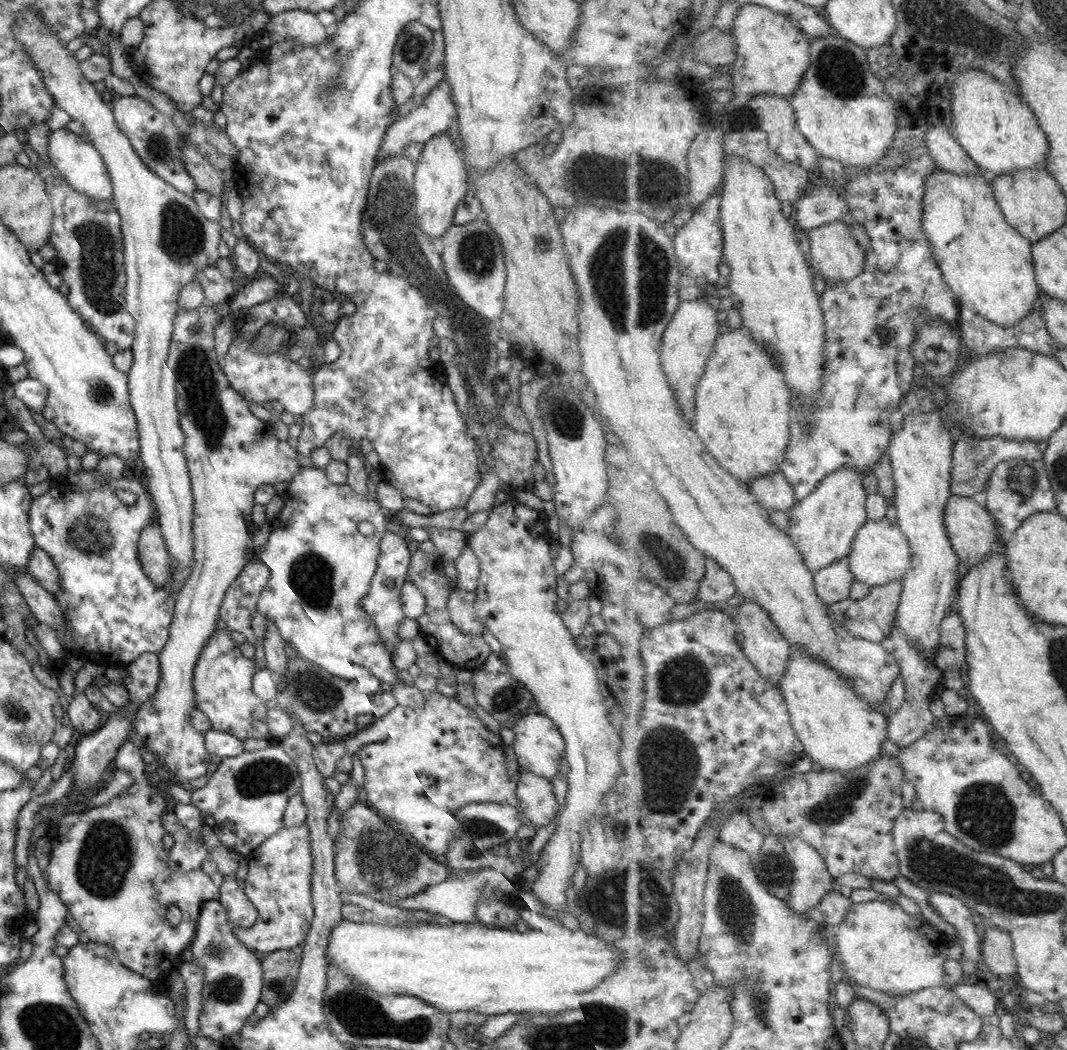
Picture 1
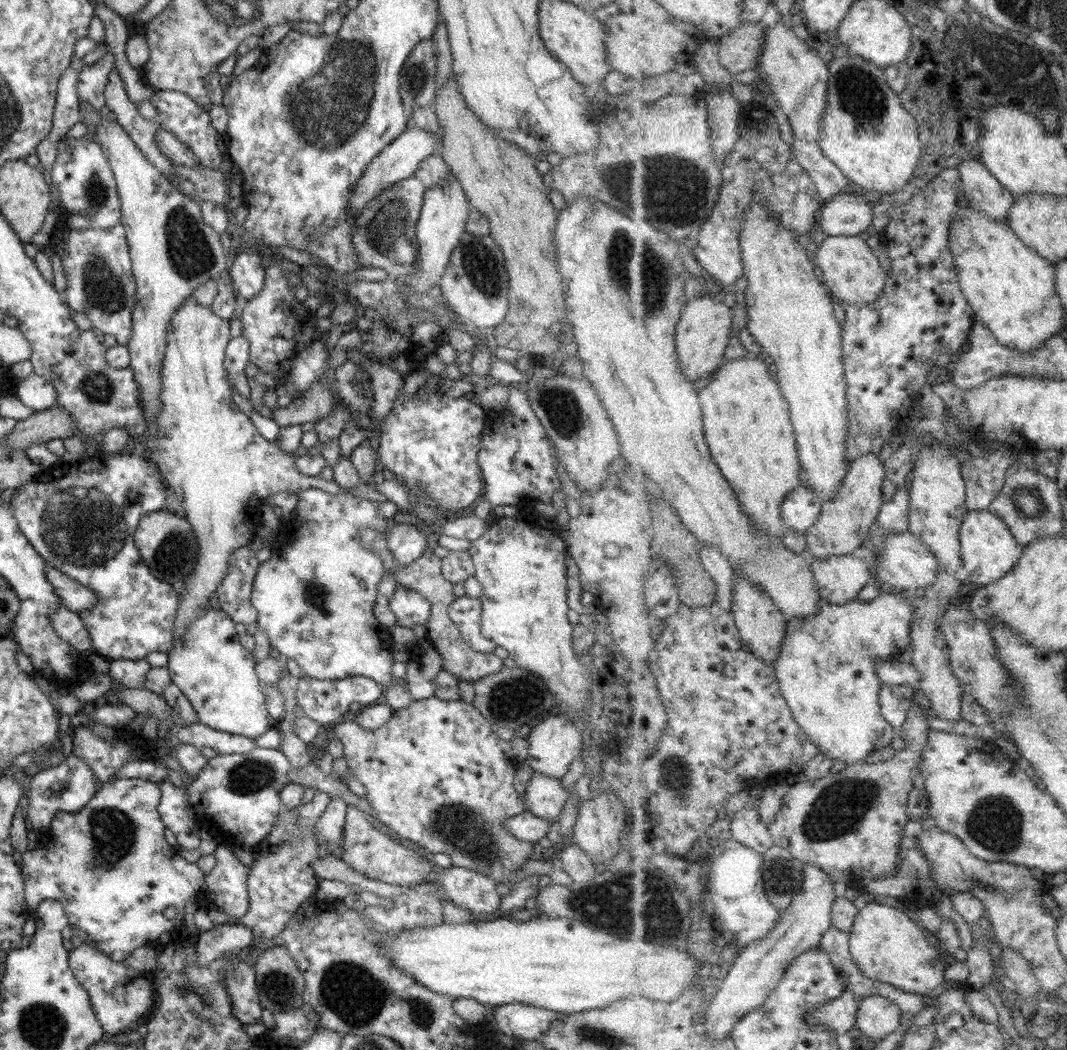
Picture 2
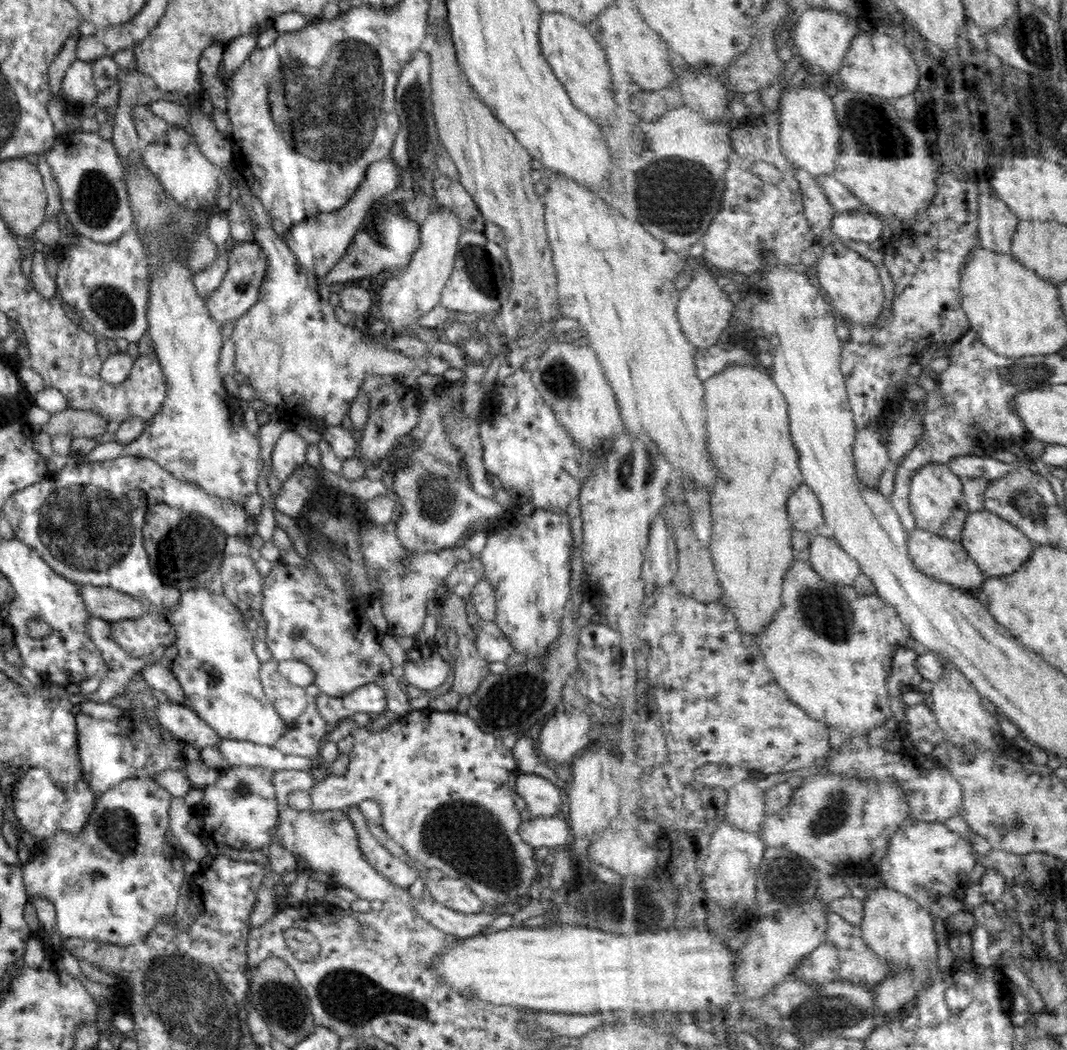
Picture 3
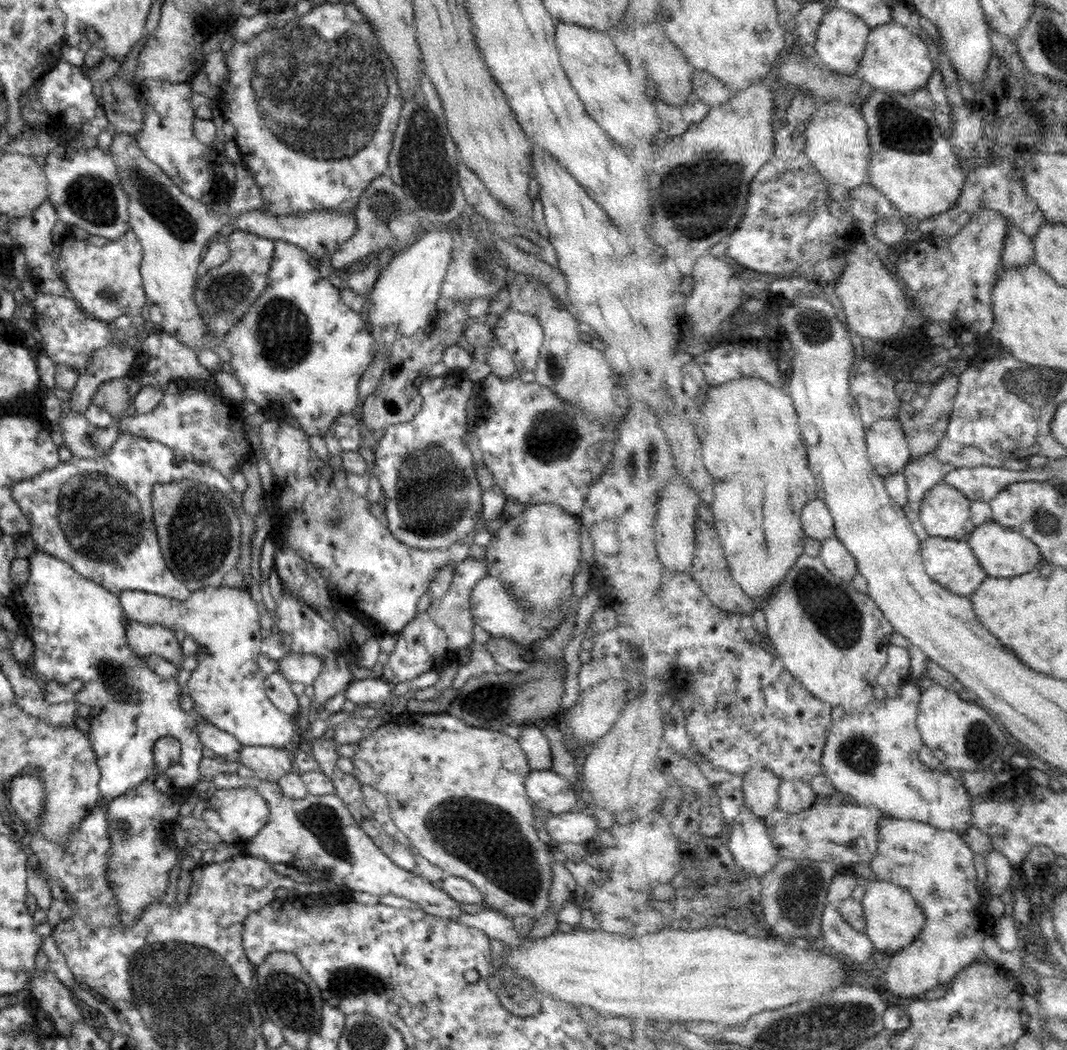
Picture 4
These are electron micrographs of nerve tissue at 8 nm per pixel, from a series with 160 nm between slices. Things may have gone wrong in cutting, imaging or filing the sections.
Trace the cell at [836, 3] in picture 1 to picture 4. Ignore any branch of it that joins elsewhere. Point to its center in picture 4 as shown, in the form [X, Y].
[894, 60]

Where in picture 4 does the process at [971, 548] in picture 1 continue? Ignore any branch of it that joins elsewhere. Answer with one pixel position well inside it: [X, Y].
[1005, 553]

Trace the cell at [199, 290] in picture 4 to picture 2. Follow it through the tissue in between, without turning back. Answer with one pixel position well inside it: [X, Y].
[246, 273]

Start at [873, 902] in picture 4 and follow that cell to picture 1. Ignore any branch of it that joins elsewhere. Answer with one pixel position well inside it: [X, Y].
[881, 946]

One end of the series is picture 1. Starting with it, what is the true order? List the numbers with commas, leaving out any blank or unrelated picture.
1, 2, 3, 4

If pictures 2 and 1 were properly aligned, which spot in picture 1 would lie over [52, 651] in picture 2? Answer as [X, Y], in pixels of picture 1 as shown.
[57, 659]

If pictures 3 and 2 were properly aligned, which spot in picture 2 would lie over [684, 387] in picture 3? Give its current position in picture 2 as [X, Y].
[683, 400]

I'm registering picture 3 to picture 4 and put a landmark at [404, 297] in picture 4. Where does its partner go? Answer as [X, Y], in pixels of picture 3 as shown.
[403, 304]

